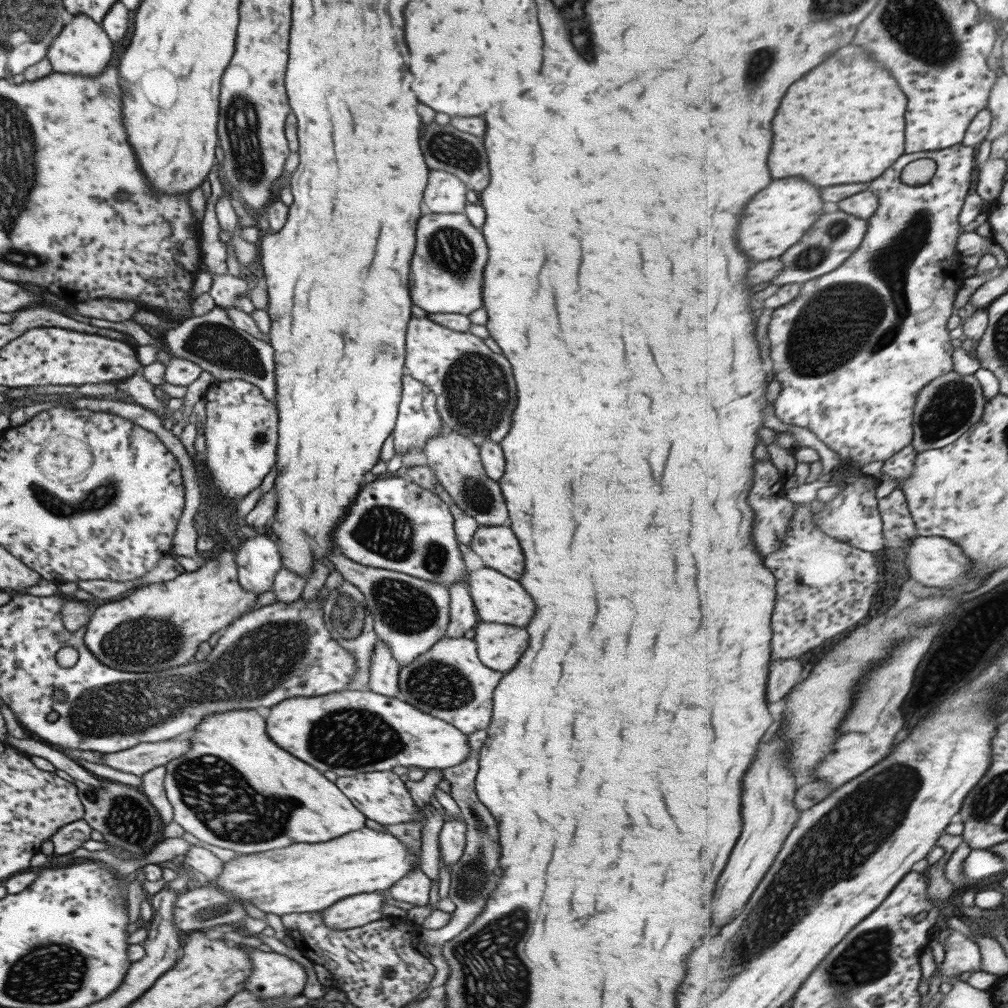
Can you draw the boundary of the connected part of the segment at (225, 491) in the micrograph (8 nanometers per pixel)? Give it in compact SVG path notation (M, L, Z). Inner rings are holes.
M232 379L214 382L204 395L206 466L212 484L220 496L231 501L245 498L260 487L265 476L276 464L278 421L274 402L268 400L255 384Z

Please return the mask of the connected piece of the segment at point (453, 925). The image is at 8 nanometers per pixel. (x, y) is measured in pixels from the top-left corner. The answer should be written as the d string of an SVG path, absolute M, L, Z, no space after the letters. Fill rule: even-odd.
M487 729L478 730L468 735L469 755L467 761L461 762L456 766L441 768L443 780L450 783L451 790L448 792L456 801L461 812L461 817L465 820L467 826L466 842L463 853L459 860L450 869L450 889L449 897L455 903L456 909L451 914L451 919L444 927L440 929L426 929L418 926L418 941L426 946L434 944L444 944L456 938L461 932L464 932L469 924L472 924L481 915L490 893L496 890L499 884L499 878L503 870L500 864L500 844L498 844L498 824L492 816L491 810L486 808L480 802L476 792L475 780L479 769L479 752L486 741Z

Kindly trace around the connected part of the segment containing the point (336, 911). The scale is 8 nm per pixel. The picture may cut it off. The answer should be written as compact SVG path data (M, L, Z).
M362 893L348 896L321 911L324 924L333 929L349 929L380 920L388 894Z

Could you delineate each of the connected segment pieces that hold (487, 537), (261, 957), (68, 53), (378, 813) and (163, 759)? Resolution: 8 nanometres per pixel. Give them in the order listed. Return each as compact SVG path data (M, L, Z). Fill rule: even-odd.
M508 526L479 527L469 545L482 558L484 567L520 580L525 558L518 538Z
M248 952L252 961L252 975L245 984L246 990L262 997L262 1002L275 998L300 996L306 986L306 970L296 960L276 952Z
M78 14L73 16L72 22L61 28L58 36L48 48L46 59L51 62L53 72L61 72L73 75L86 75L93 77L99 75L112 58L114 44L104 32L101 24L96 24L92 18Z
M374 771L354 776L338 777L335 783L352 801L352 804L355 804L355 807L360 809L366 819L375 820L384 827L386 825L407 823L416 818L418 819L420 816L420 811L414 805L412 797L410 797L410 793L406 789L405 782L393 771Z
M190 737L161 742L142 742L120 752L101 753L103 764L136 776L142 776L157 766L165 766L170 760L184 754L189 748Z

